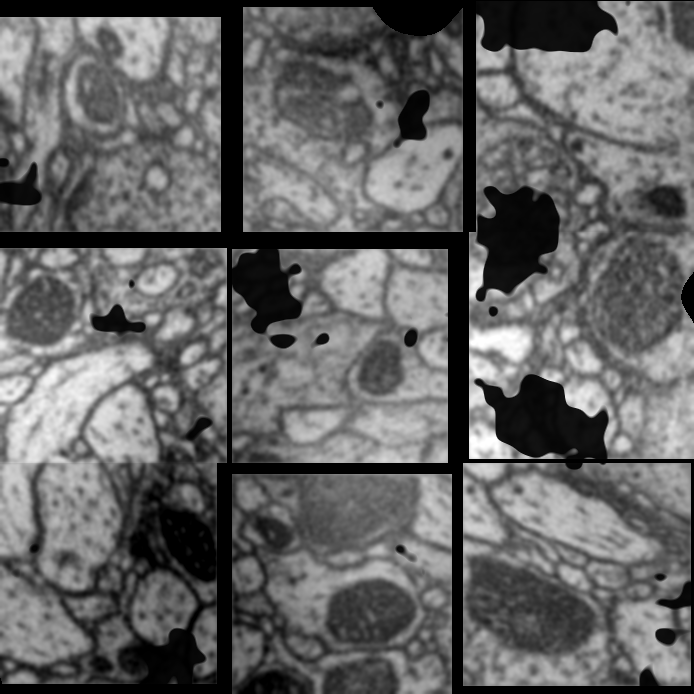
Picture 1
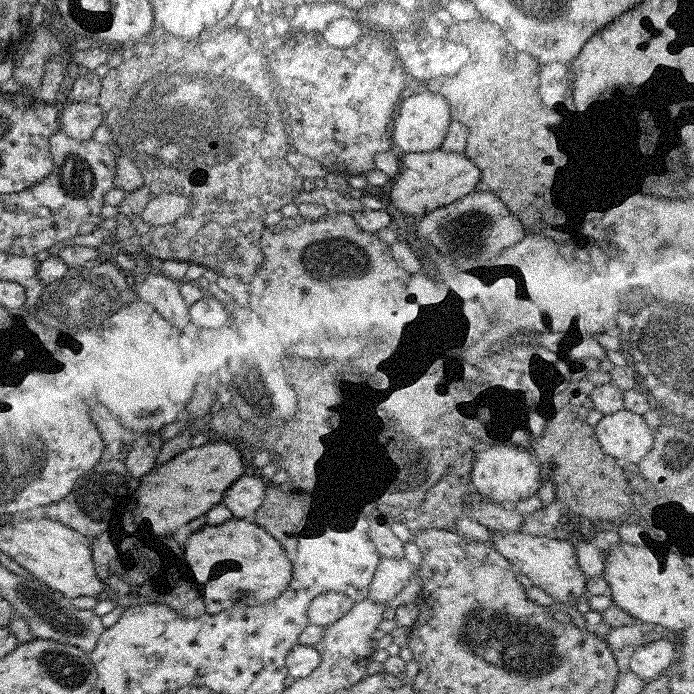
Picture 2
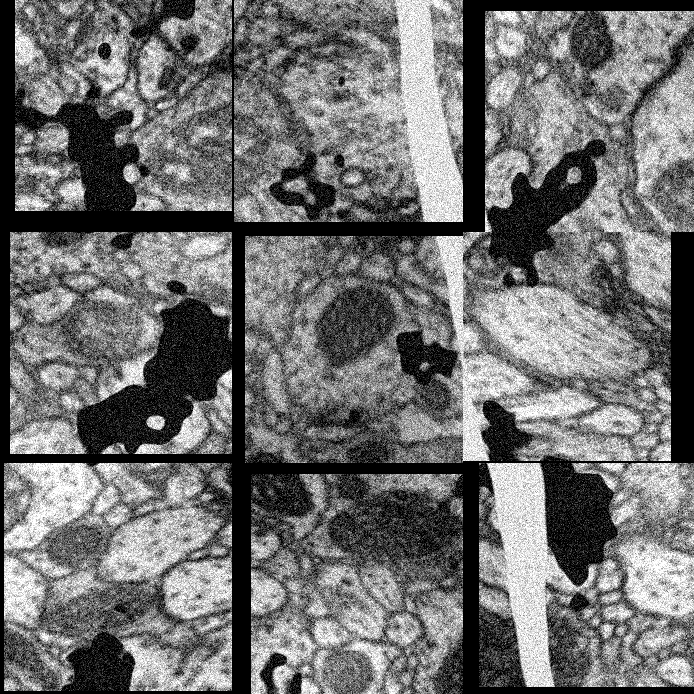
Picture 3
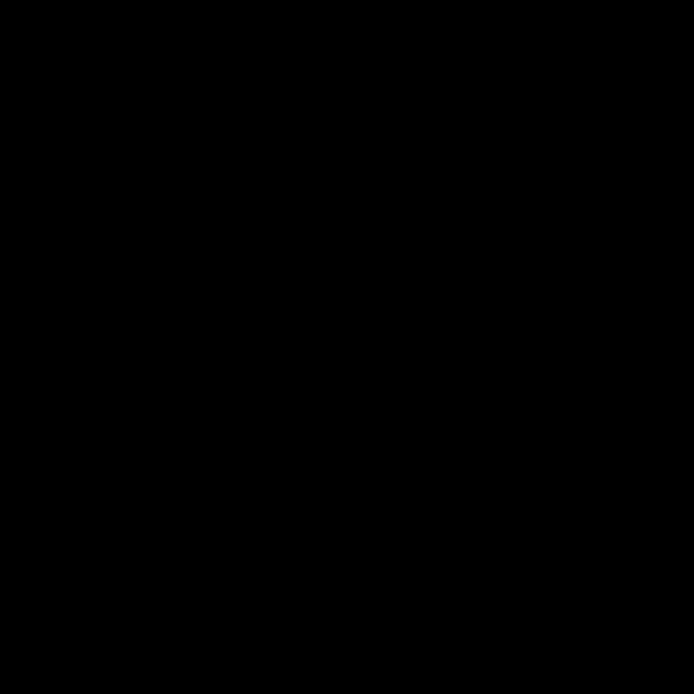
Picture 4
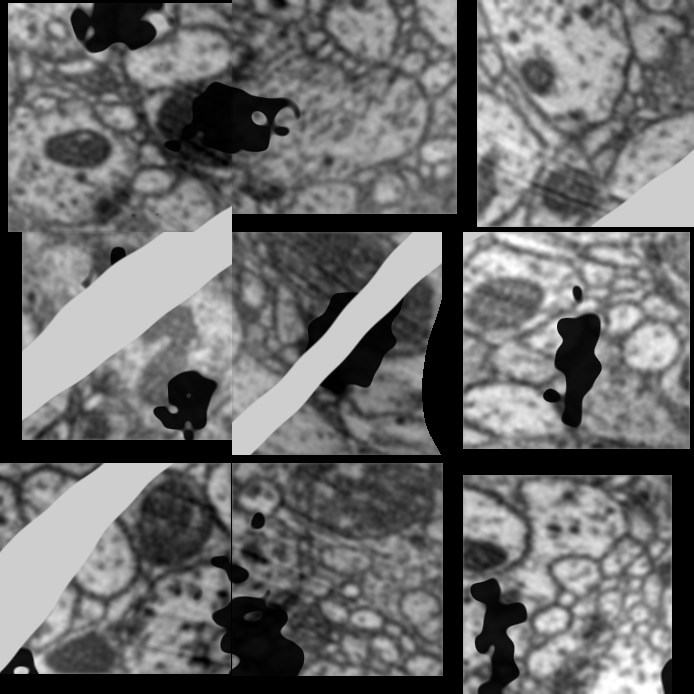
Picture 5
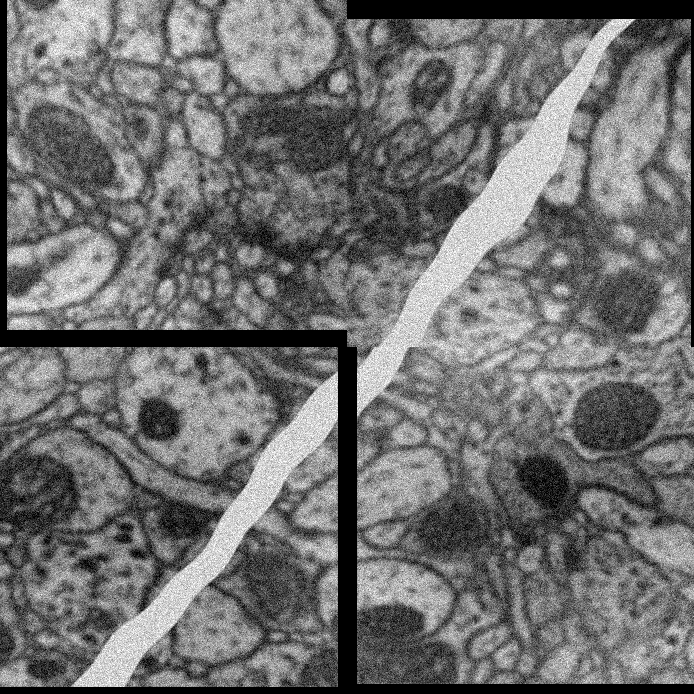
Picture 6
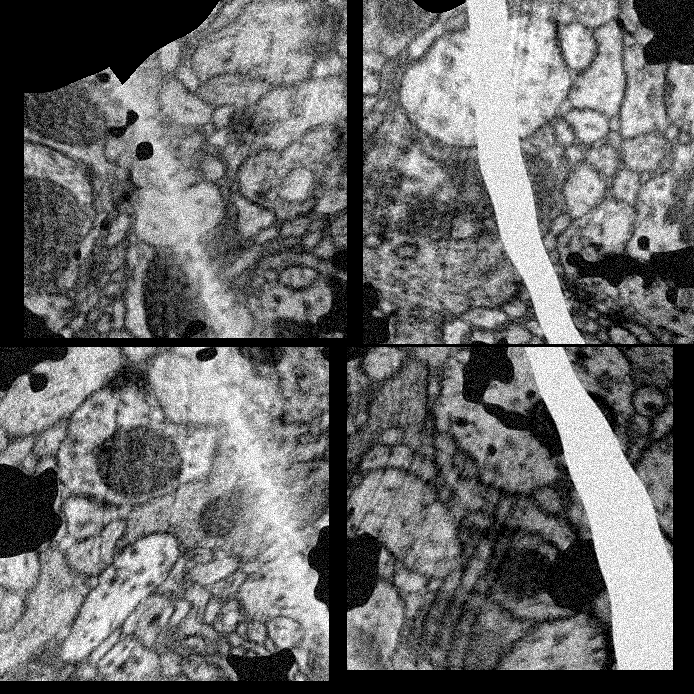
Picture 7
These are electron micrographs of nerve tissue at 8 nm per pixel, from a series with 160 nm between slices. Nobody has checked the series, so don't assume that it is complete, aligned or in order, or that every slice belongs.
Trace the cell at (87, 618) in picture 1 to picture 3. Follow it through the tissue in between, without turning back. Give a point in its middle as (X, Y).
(75, 548)

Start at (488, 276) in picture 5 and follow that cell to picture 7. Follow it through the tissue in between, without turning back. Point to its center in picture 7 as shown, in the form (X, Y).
(123, 446)

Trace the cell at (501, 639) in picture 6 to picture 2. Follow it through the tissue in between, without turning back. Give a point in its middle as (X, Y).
(327, 609)

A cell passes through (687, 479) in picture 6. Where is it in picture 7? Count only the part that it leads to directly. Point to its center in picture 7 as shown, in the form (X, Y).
(95, 555)

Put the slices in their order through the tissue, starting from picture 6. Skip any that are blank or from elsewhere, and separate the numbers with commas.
6, 7, 5, 2, 3, 1

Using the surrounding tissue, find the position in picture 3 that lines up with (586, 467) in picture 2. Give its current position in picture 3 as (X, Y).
(671, 495)

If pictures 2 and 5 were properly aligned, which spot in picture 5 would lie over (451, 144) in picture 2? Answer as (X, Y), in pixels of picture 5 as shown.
(174, 36)

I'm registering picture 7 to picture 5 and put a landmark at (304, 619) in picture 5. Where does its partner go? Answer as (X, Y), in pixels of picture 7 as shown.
(581, 319)

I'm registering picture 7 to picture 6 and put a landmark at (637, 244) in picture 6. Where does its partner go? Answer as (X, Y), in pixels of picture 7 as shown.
(158, 249)

